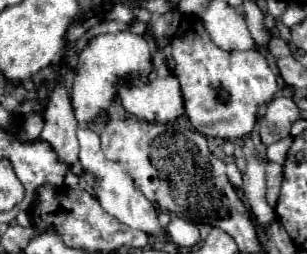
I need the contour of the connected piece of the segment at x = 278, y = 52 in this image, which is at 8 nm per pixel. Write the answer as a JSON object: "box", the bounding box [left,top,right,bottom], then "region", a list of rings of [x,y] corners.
{"box":[266,37,286,57],"region":[[[272,37],[270,43],[266,45],[266,51],[274,57],[282,57],[282,55],[286,55],[286,43],[280,37]]]}

